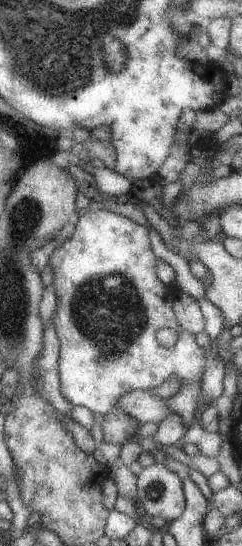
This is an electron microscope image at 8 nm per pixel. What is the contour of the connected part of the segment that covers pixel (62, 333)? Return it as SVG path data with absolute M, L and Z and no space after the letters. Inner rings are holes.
M87 209L77 213L73 218L73 222L73 233L51 253L48 260L49 268L52 269L53 274L50 285L56 296L55 314L53 314L52 325L54 326L54 333L58 340L56 367L58 372L58 389L60 390L61 396L67 402L70 402L72 406L85 407L93 414L99 412L99 414L104 415L114 406L115 401L119 400L120 396L123 396L126 392L134 391L135 389L152 389L169 378L175 378L175 380L177 380L179 389L194 381L201 382L201 374L203 374L203 366L205 366L205 357L203 357L202 349L195 343L194 334L188 333L186 330L178 330L178 324L172 309L174 288L173 286L162 284L155 275L156 256L150 247L148 230L144 227L144 224L136 223L126 217L116 213L110 213L109 211L95 210L95 212L93 212L93 210L91 210L91 212L89 212ZM161 328L171 328L171 330L175 330L177 333L177 340L168 348L159 345L155 340L155 333L161 330Z

